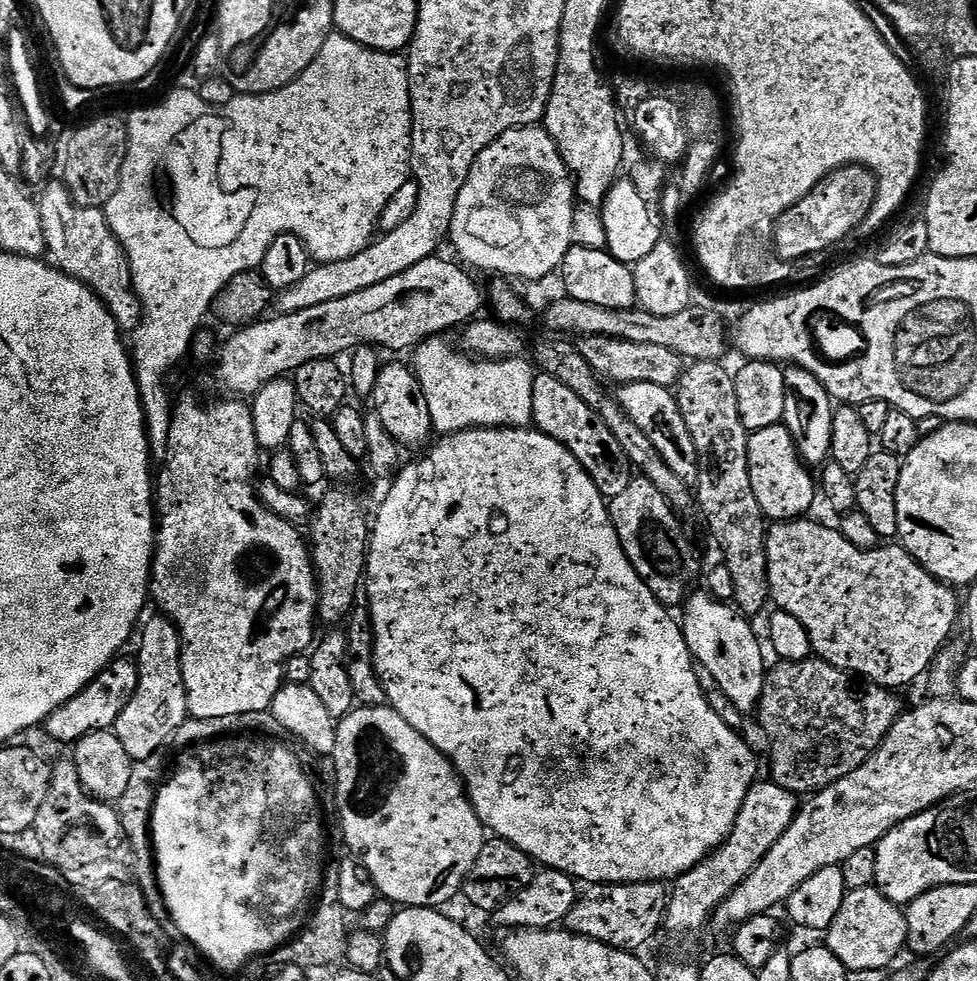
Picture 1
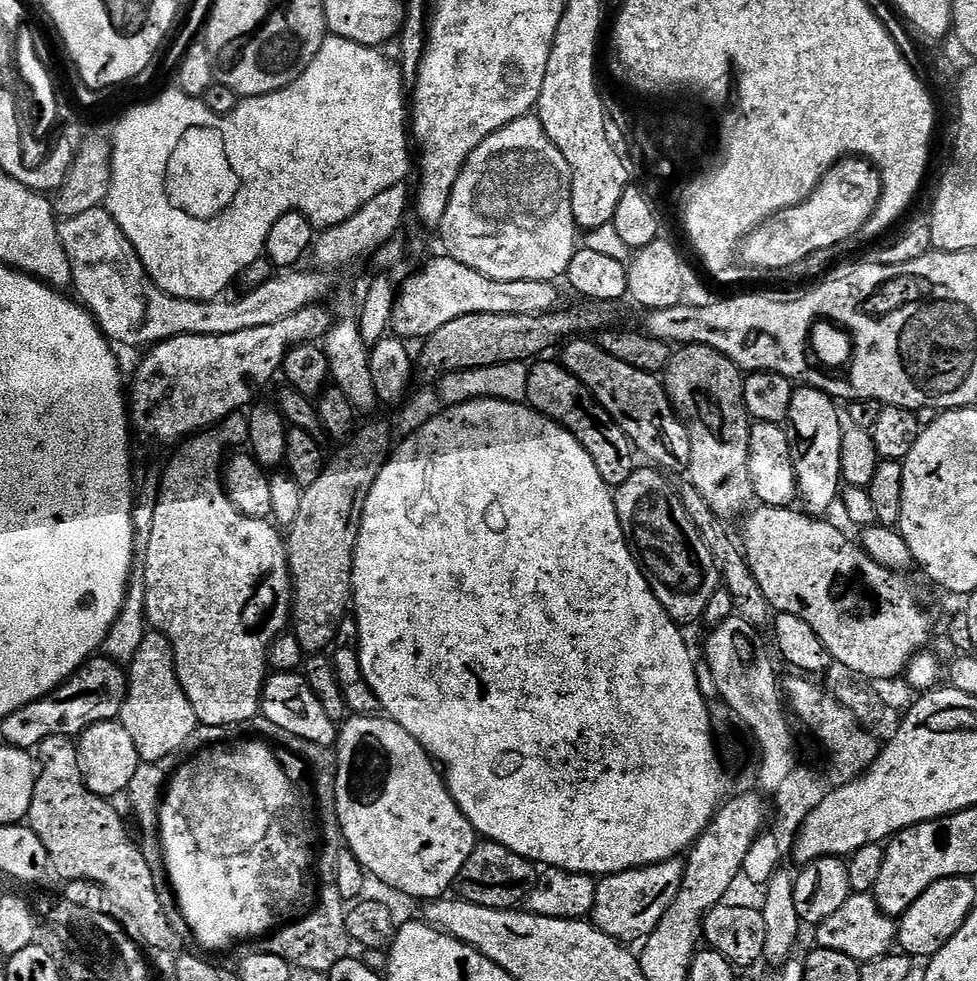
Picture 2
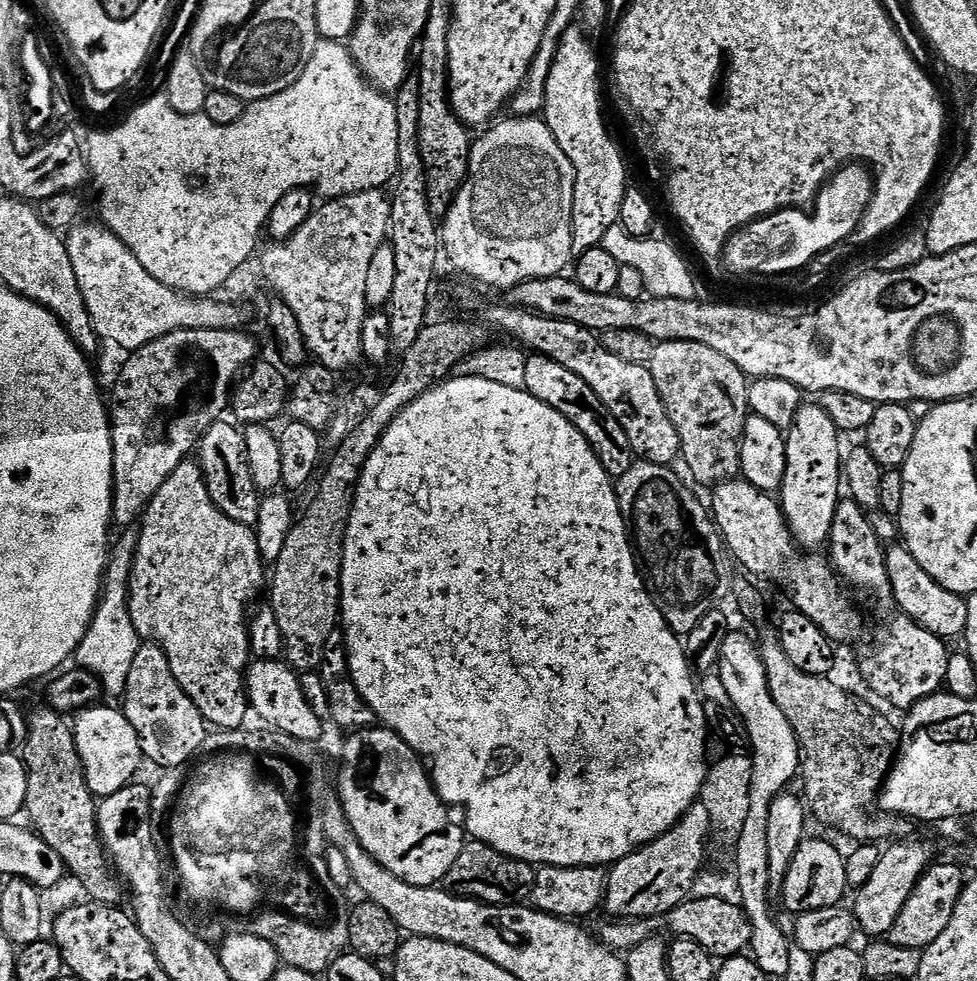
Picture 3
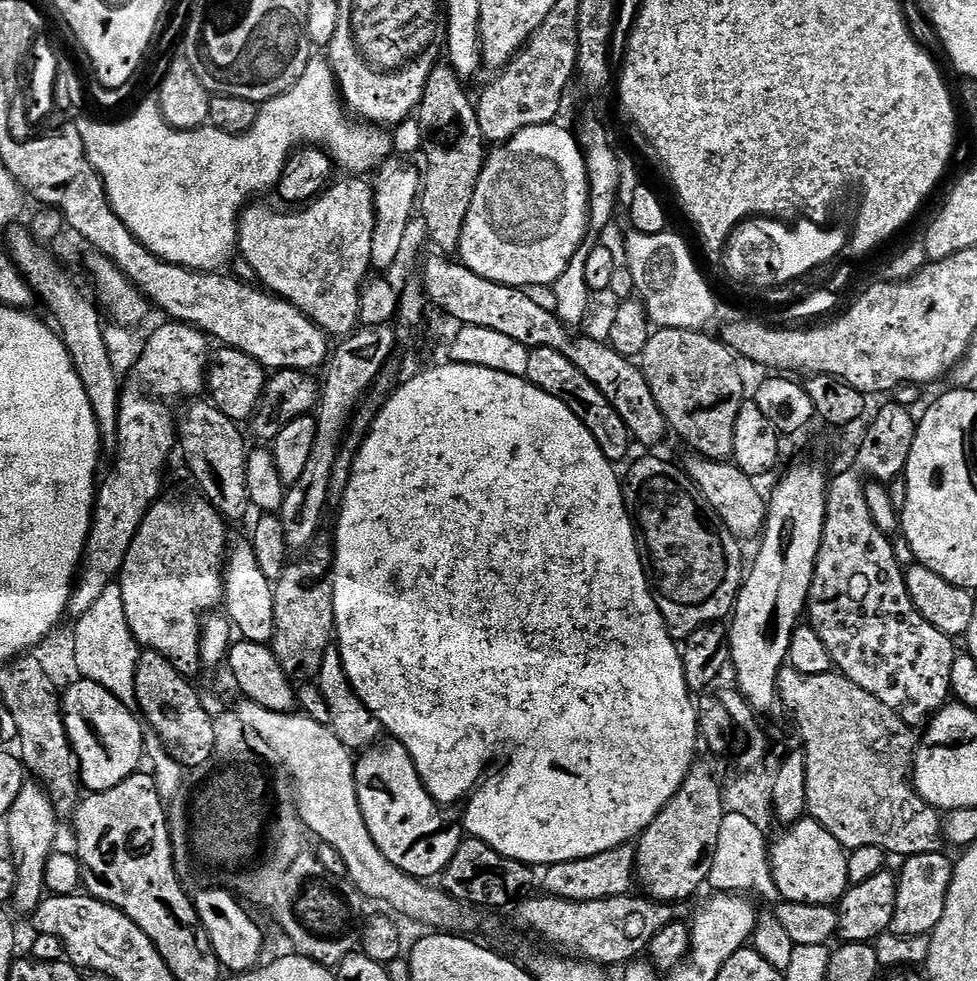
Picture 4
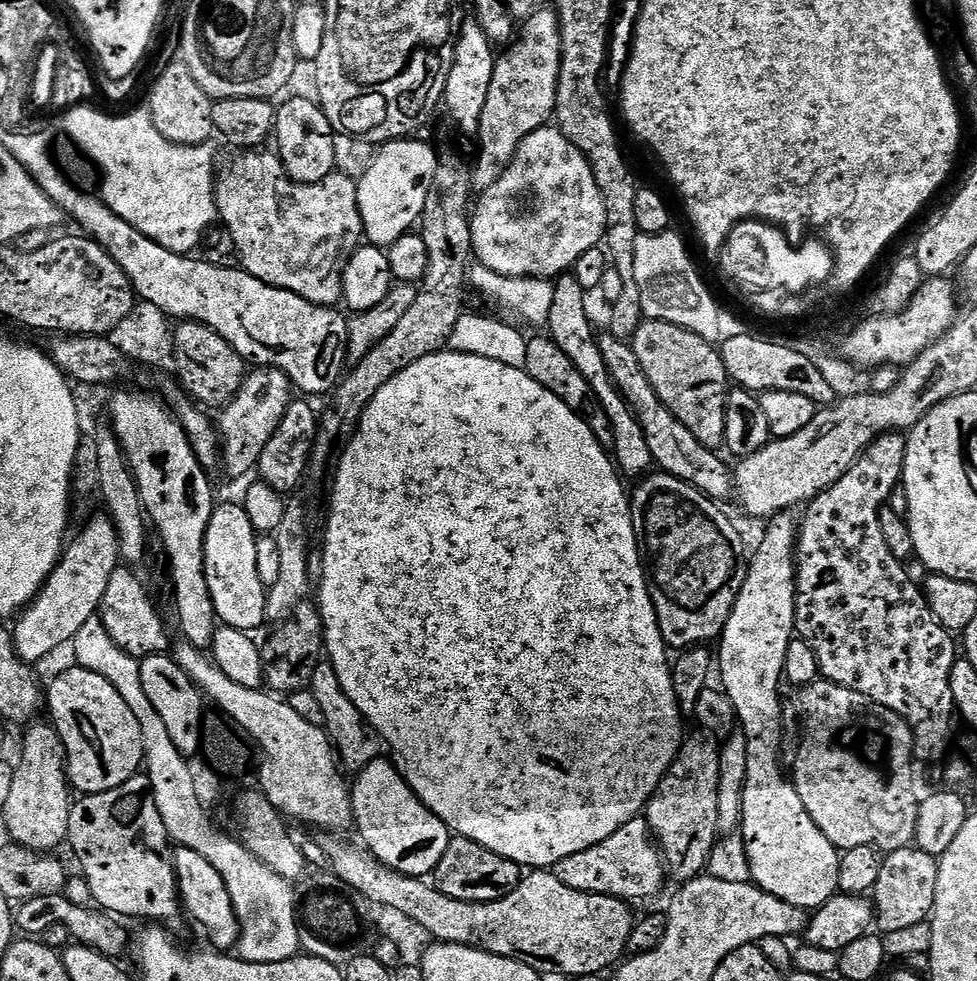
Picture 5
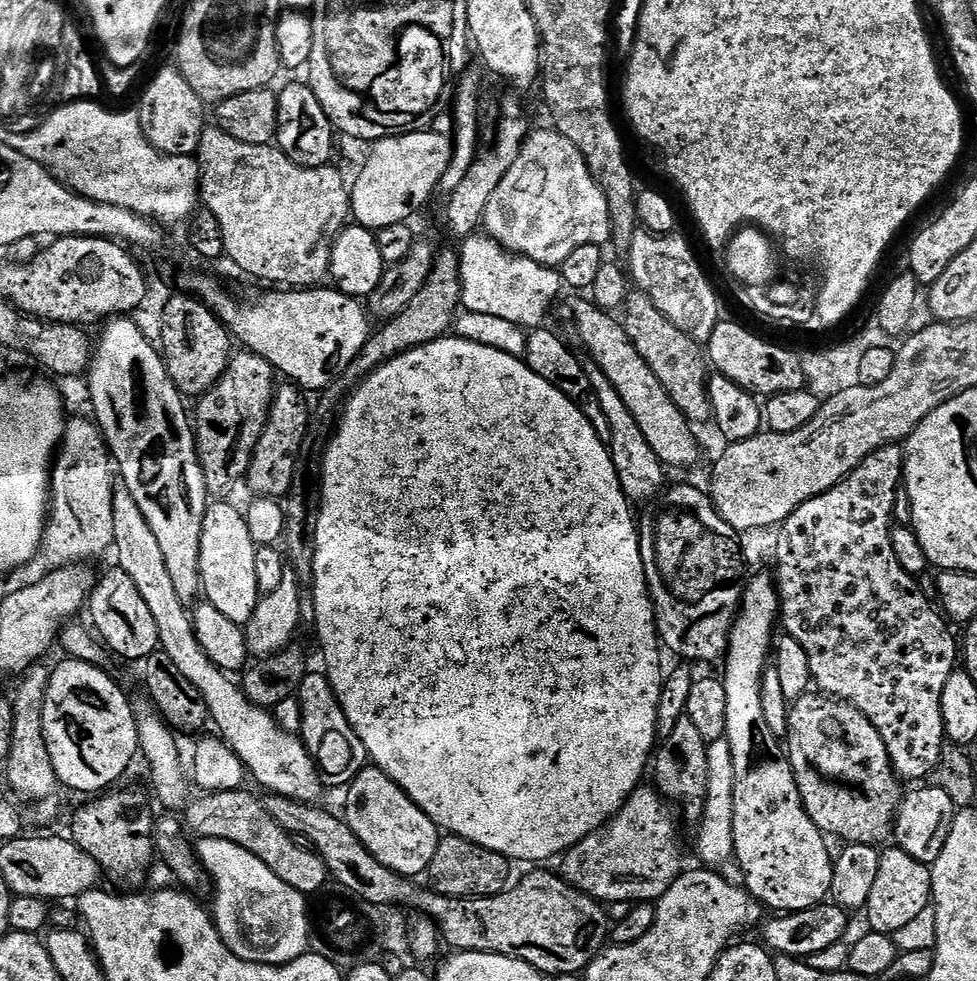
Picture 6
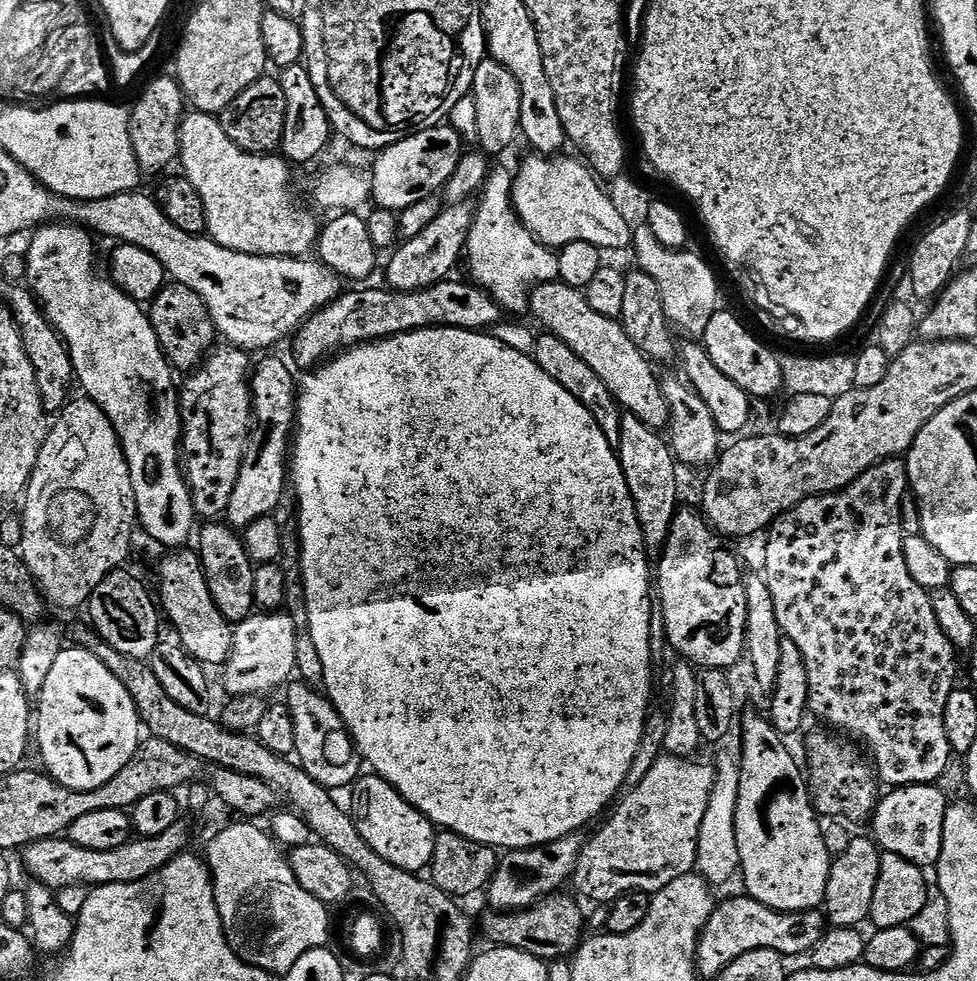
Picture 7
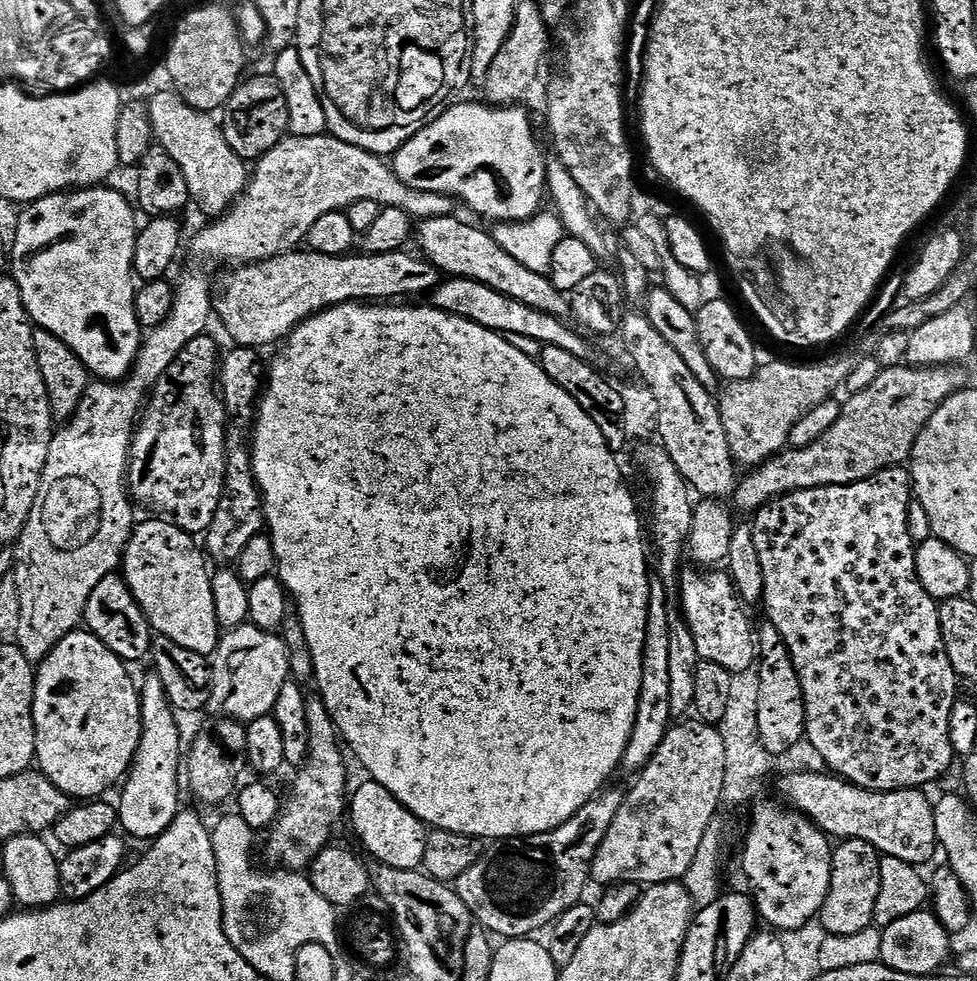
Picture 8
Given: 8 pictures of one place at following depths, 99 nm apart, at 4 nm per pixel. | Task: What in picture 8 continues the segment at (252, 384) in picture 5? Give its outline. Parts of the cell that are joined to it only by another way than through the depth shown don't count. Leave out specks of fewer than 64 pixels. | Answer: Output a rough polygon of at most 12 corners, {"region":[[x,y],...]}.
{"region":[[194,338],[152,389],[126,483],[207,533],[226,482],[222,348]]}

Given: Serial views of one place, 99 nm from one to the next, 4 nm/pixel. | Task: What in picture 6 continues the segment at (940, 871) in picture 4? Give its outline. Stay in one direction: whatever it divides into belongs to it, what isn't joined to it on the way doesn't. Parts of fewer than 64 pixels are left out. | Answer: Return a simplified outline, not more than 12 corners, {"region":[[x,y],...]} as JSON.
{"region":[[883,849],[867,927],[893,934],[932,904],[932,870]]}

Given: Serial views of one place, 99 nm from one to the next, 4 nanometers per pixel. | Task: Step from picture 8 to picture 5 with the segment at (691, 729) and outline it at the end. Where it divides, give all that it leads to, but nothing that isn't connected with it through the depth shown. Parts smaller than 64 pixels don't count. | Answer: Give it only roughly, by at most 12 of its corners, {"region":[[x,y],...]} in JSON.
{"region":[[637,818],[562,858],[570,890],[637,902],[666,880],[666,861]]}

